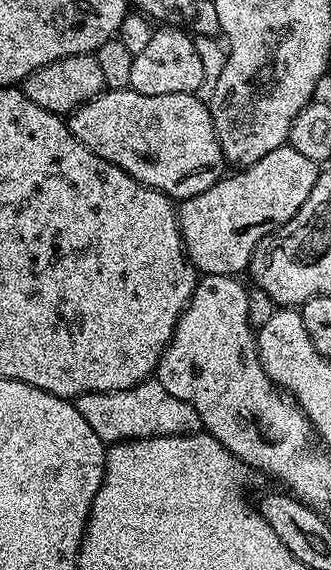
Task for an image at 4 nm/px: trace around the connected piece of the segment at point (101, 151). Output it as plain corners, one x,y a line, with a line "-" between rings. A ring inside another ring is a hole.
107,88
84,106
72,110
69,125
73,136
77,136
85,148
172,200
197,196
225,174
211,111
198,93
145,96
130,88

